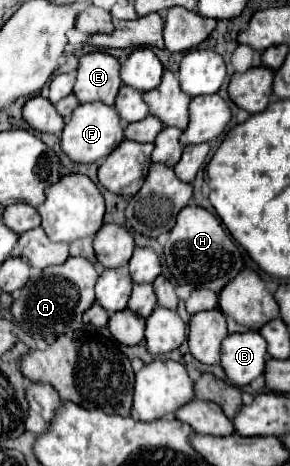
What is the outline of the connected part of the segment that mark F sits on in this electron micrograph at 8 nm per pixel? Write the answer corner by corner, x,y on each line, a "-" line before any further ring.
83,103
75,109
61,133
61,149
75,163
95,163
105,159
123,141
123,127
117,111
105,103

